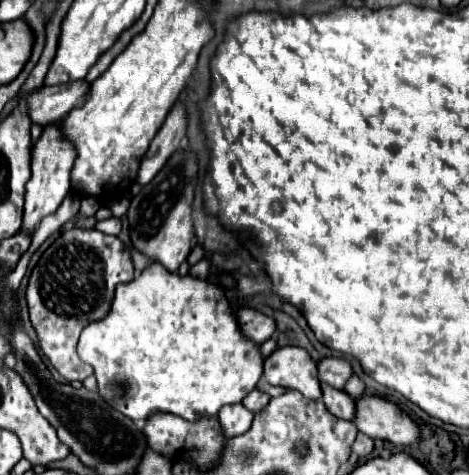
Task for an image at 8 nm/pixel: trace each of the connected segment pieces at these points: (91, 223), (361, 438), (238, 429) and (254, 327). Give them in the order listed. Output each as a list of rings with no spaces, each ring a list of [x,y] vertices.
[[[74,216],[74,218],[70,218],[66,224],[62,224],[60,232],[72,230],[72,228],[84,228],[84,230],[96,228],[96,218],[94,218],[94,216]]]
[[[360,432],[360,434],[356,436],[356,442],[354,442],[354,446],[352,446],[352,452],[356,452],[358,456],[364,458],[364,456],[368,456],[368,454],[372,452],[372,448],[374,448],[374,440]]]
[[[232,404],[218,412],[218,420],[228,436],[244,434],[252,426],[252,418],[254,418],[254,414],[246,408],[242,408],[242,404]]]
[[[242,308],[238,314],[238,322],[240,322],[240,328],[242,332],[254,340],[256,344],[262,344],[266,342],[268,338],[272,338],[272,334],[276,332],[276,322],[274,318],[258,312],[258,310],[252,310],[252,308]]]

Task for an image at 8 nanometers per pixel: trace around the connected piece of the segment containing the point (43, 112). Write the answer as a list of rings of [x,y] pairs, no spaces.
[[[74,80],[70,84],[40,88],[28,100],[32,122],[46,126],[50,122],[62,120],[70,110],[86,102],[88,90],[90,84],[86,80]]]

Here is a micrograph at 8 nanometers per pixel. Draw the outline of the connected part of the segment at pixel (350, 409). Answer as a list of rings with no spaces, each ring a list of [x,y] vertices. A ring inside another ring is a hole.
[[[322,384],[322,400],[334,416],[342,420],[354,418],[354,400],[344,390],[330,388],[330,384]]]

